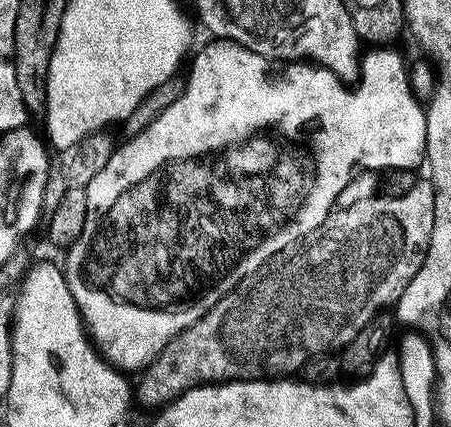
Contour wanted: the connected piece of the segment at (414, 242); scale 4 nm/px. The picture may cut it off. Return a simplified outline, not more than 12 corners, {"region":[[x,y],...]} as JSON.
{"region":[[431,180],[336,209],[143,370],[160,405],[292,375],[395,306]]}

